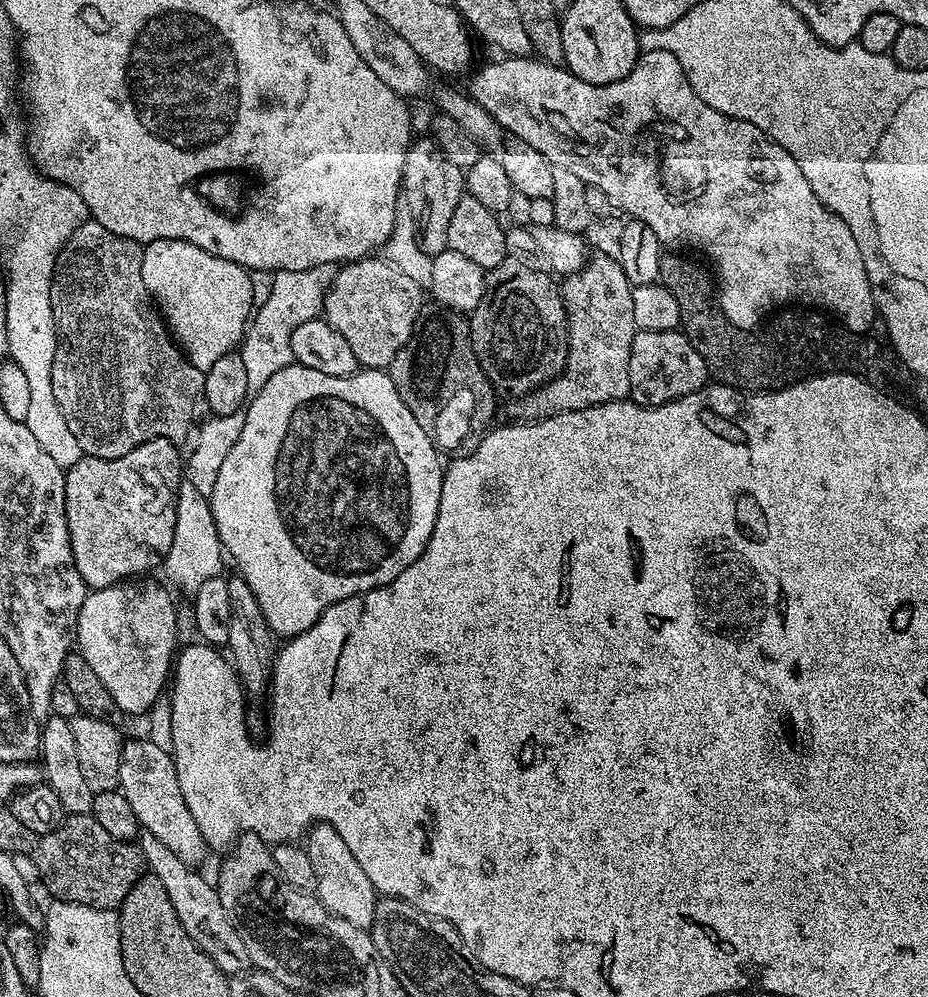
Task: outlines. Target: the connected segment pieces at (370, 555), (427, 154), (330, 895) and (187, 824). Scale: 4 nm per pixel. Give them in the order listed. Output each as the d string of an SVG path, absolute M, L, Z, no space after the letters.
M293 362L278 370L278 374L274 374L274 378L270 378L270 382L266 382L266 386L262 386L262 390L249 399L242 434L238 434L238 442L223 453L224 461L215 469L218 480L214 482L210 503L220 543L231 563L232 560L236 563L235 571L244 577L246 586L254 590L254 598L258 598L258 606L262 606L262 614L273 636L291 638L310 630L310 626L314 626L314 622L318 622L330 606L389 584L420 557L432 537L442 498L444 468L439 455L441 453L426 430L418 426L414 414L410 414L406 402L402 402L391 375L384 370L358 370L353 376L334 378Z
M431 138L413 139L408 147L406 162L402 170L402 199L410 206L416 227L417 238L422 250L428 256L435 257L448 247L450 234L450 217L458 207L458 202L466 194L465 169L454 166L446 154L438 146L438 142Z
M321 824L312 825L306 833L306 851L310 858L310 866L314 866L316 882L314 895L338 918L346 918L346 922L354 922L354 926L368 930L372 927L372 919L376 913L378 893L376 887L366 878L366 870L358 863L358 858L350 854L350 846L346 846L342 834L334 830L334 826Z
M146 738L123 741L118 766L118 791L130 802L134 809L134 818L138 818L143 831L154 834L182 858L182 862L200 866L206 853L206 845L198 830L198 822L194 822L194 814L186 806L186 798L182 798L182 786L178 786L176 762L172 754L154 746Z

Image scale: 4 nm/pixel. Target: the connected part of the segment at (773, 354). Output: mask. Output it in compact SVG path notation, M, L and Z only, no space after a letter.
M694 244L690 250L696 260L691 260L688 254L661 255L659 283L664 284L674 298L678 298L680 328L694 350L702 354L713 381L729 384L731 388L745 392L771 392L817 374L849 372L851 376L860 376L877 388L884 389L884 372L892 372L892 356L888 356L888 352L880 352L876 344L868 344L868 334L850 332L816 310L784 310L777 316L770 316L769 310L764 309L758 316L741 318L725 308L721 262L712 256L712 252L704 252L700 244Z

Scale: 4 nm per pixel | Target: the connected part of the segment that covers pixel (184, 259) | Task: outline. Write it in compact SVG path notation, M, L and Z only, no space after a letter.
M151 240L148 244L143 245L143 250L142 283L144 284L144 289L147 290L148 295L152 297L160 315L164 317L164 322L168 325L169 332L172 333L172 339L176 341L184 357L187 358L199 372L208 372L210 366L214 366L214 362L218 362L218 358L222 358L222 354L230 354L239 349L244 339L244 334L248 331L250 317L254 312L251 280L253 277L250 275L249 269L238 266L238 262L230 262L226 258L218 258L214 254L202 250L202 246L194 246L194 242L186 242L185 240Z

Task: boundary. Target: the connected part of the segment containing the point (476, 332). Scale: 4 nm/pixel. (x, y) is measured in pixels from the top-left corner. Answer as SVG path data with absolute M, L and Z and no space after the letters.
M513 258L504 260L497 268L491 269L491 271L487 273L484 282L482 302L478 302L478 306L470 314L468 329L470 330L470 338L474 346L474 354L482 366L486 378L490 378L490 382L497 393L504 395L505 392L506 395L512 396L511 398L525 396L527 392L533 392L535 388L542 387L542 385L548 383L548 381L555 378L555 376L560 375L560 371L568 365L568 315L564 309L564 293L561 285L559 283L555 284L554 280L551 275L532 269L530 266L524 265L522 262Z

